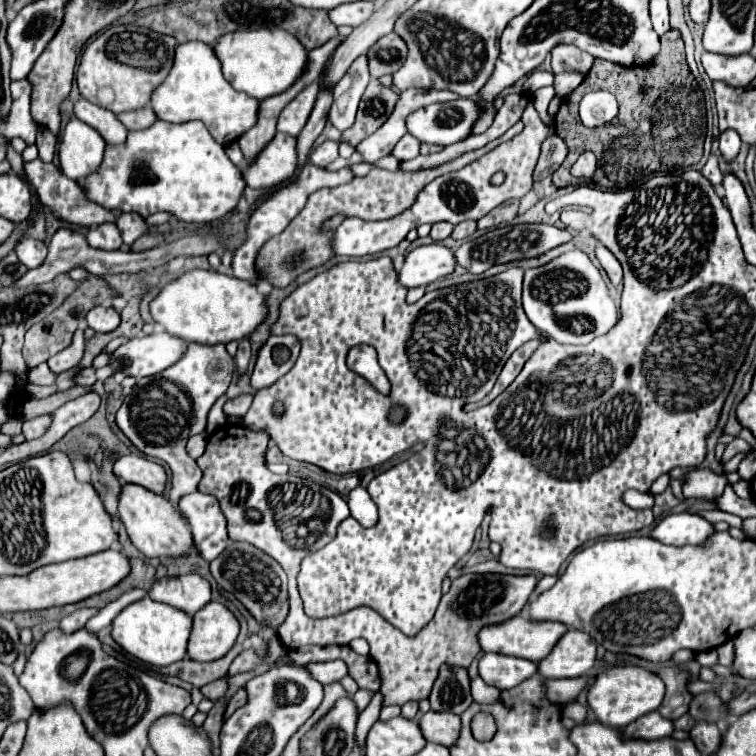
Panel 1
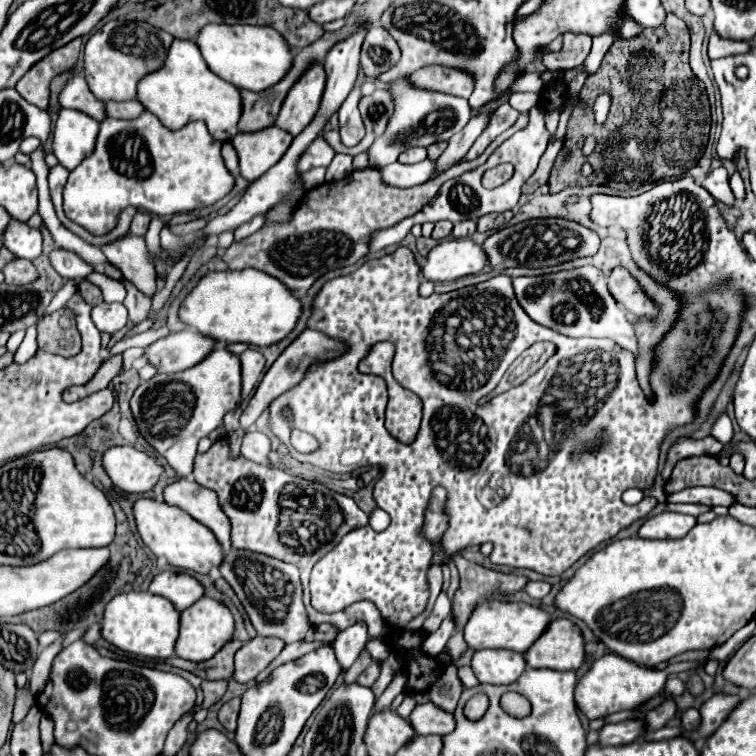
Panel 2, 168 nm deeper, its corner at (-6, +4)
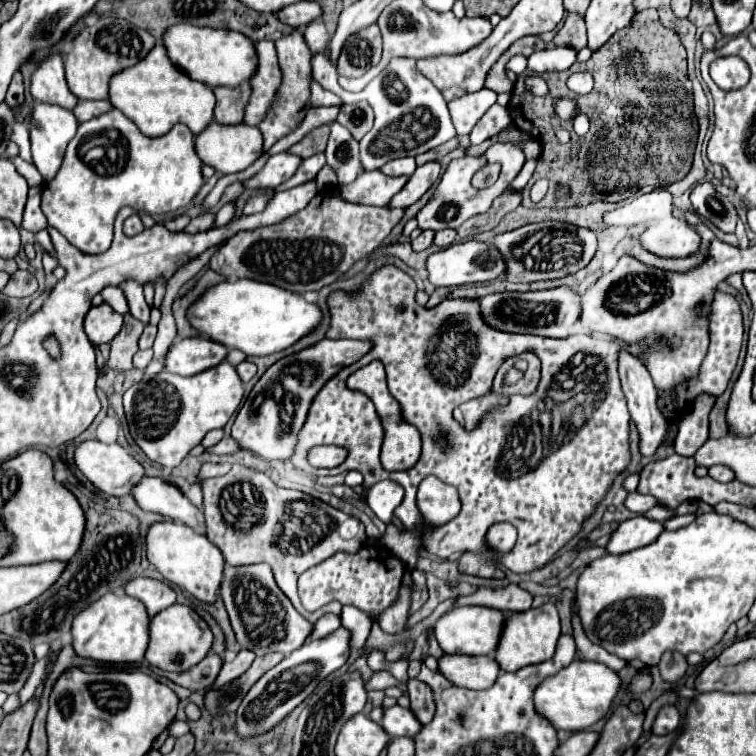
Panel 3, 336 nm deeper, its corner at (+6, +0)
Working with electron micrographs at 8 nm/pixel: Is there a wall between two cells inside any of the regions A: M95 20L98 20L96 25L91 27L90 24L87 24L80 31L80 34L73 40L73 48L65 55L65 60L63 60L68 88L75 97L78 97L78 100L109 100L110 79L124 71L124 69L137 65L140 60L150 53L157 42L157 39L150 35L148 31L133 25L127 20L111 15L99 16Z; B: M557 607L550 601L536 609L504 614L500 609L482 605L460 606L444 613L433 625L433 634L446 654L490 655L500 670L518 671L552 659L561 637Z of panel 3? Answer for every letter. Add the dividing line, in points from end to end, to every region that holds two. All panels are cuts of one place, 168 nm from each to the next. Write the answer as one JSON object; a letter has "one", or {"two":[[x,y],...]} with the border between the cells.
{"A":"one","B":{"two":[[507,614],[500,632],[499,641],[492,653],[493,655]]}}

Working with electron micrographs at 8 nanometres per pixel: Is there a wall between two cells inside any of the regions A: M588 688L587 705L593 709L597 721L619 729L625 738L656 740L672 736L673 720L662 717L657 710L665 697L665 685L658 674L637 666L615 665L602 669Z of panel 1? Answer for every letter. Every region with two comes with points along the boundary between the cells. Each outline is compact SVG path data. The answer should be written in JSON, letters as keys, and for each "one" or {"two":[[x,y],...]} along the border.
{"A":{"two":[[656,710],[636,718],[627,727],[619,729]]}}

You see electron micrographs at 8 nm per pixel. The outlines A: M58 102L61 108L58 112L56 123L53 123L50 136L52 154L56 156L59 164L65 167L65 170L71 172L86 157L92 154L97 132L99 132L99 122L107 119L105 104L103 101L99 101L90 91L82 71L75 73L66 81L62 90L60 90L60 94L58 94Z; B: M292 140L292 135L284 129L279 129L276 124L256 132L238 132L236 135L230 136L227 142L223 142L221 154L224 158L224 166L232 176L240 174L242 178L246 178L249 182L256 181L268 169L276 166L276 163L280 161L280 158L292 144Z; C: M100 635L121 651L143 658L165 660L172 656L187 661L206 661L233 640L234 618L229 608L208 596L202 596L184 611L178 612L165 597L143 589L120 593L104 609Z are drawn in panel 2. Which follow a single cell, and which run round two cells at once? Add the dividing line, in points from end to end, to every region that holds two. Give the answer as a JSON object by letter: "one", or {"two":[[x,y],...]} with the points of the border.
{"A":{"two":[[61,108],[75,108],[92,116],[98,122]]},"B":{"two":[[227,142],[235,151],[239,173]]},"C":{"two":[[180,612],[178,633],[173,649],[175,655]]}}

